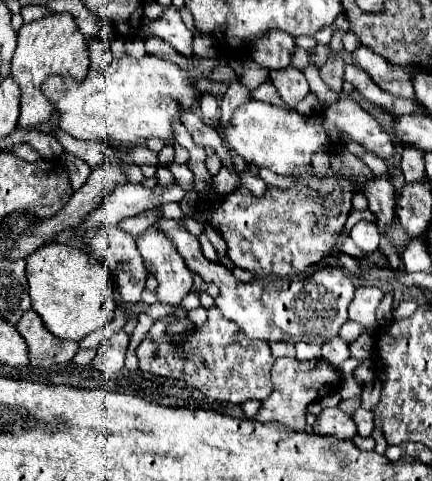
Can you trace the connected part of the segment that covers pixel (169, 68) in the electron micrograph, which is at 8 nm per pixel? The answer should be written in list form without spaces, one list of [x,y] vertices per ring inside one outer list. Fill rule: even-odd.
[[[144,55],[142,59],[136,59],[136,57],[122,57],[122,59],[116,59],[112,61],[104,71],[88,71],[88,77],[82,81],[82,83],[76,83],[72,79],[62,79],[62,77],[50,77],[44,85],[44,95],[48,95],[48,99],[54,101],[56,105],[56,111],[60,113],[60,129],[70,133],[72,137],[76,139],[88,139],[88,141],[116,141],[120,145],[138,145],[142,143],[144,139],[160,139],[160,141],[166,141],[166,143],[172,143],[174,141],[174,121],[180,121],[182,119],[182,113],[194,113],[194,107],[196,103],[200,101],[200,93],[196,89],[196,85],[192,83],[190,75],[186,69],[180,69],[176,63],[170,63],[170,61],[164,61],[164,59],[158,59],[154,55]]]

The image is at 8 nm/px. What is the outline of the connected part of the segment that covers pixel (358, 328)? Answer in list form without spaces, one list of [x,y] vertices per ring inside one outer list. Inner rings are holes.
[[[346,321],[342,327],[340,327],[340,337],[346,341],[346,343],[352,343],[360,333],[364,333],[366,329],[362,325],[358,325],[356,321]]]

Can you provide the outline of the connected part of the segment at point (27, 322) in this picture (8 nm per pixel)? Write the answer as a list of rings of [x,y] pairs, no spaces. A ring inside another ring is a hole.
[[[32,309],[22,315],[22,319],[18,321],[16,329],[26,339],[30,365],[48,367],[48,365],[54,365],[54,363],[66,363],[78,351],[76,341],[64,341],[64,339],[54,337],[44,327],[42,319],[38,317],[38,313],[32,311]]]

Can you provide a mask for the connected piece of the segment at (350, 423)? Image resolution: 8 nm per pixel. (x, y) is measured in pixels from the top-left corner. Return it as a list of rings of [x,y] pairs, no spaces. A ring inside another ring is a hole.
[[[338,407],[322,409],[322,413],[316,417],[314,433],[316,435],[332,435],[336,439],[352,439],[356,433],[356,423],[348,413],[344,413]]]

